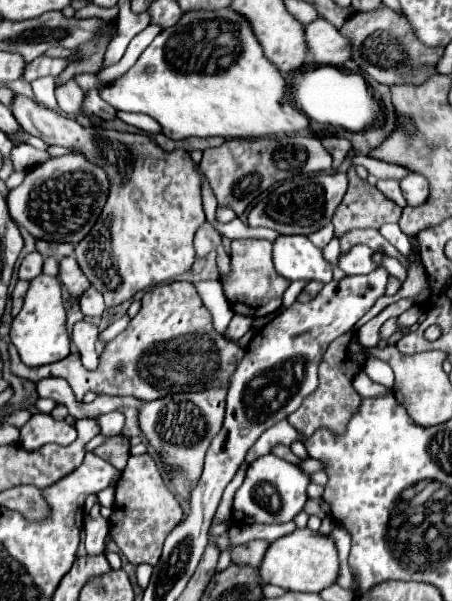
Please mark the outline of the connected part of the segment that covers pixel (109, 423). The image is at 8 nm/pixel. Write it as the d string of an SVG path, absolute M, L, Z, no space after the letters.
M114 410L114 412L108 412L108 414L102 414L100 418L96 418L96 422L100 424L100 432L106 434L106 436L118 436L122 434L122 428L124 428L124 414Z

